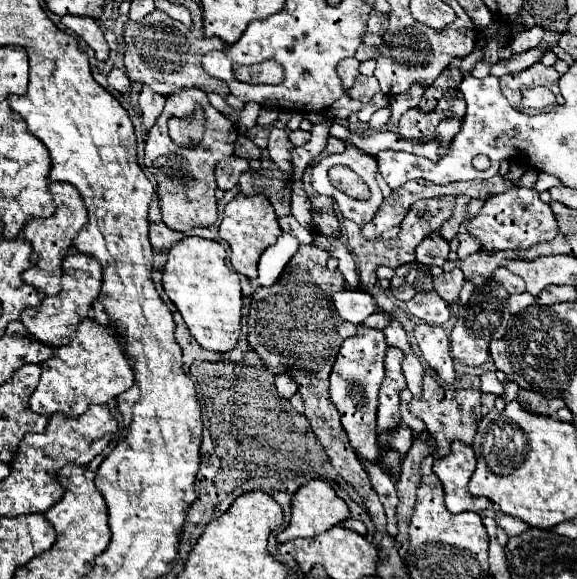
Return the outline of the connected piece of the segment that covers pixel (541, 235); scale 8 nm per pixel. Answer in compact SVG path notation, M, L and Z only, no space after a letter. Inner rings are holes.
M528 170L526 176L516 182L514 188L510 188L504 194L498 194L494 198L488 198L482 210L468 222L468 232L482 242L484 252L496 252L496 250L522 250L530 248L538 242L552 240L558 234L556 228L556 216L550 208L550 204L544 204L538 198L538 192L528 188L528 180L536 178L536 170Z

